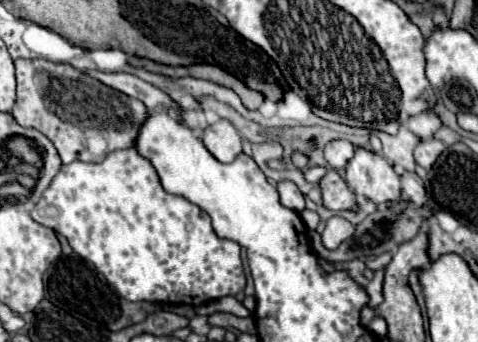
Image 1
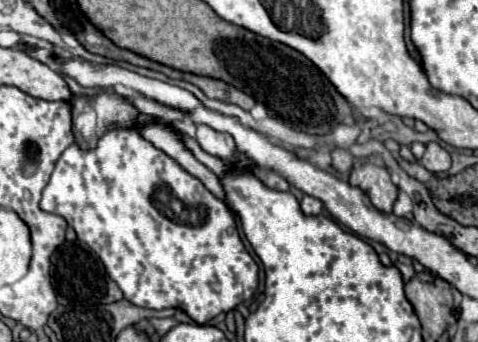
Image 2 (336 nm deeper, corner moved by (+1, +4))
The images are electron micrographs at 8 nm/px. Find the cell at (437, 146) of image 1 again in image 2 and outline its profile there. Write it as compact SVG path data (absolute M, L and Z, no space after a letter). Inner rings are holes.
M428 143L426 145L426 153L424 157L420 159L420 163L432 171L432 173L438 173L438 171L448 171L450 169L450 155L446 149L442 149L438 143Z

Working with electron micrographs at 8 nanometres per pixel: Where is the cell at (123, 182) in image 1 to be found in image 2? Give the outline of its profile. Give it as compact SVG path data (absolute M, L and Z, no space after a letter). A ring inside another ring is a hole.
M114 129L108 131L100 137L98 147L96 149L80 149L76 143L72 143L56 161L56 167L52 171L52 177L48 181L48 185L42 191L42 201L40 201L42 211L46 213L56 213L60 217L66 219L66 223L76 231L78 239L84 241L104 263L110 279L122 289L124 299L134 303L136 307L146 307L146 309L166 309L166 307L174 307L174 309L182 309L184 313L188 313L198 325L208 323L210 319L214 319L220 313L228 313L232 311L238 303L250 299L258 287L258 265L254 263L254 259L250 257L250 253L244 249L240 235L238 235L238 227L236 227L236 219L230 213L230 209L224 205L222 199L214 197L196 177L192 177L190 173L186 173L174 159L170 159L166 153L162 153L160 149L156 149L152 143L148 143L146 139L142 139L138 135L138 131L134 129Z

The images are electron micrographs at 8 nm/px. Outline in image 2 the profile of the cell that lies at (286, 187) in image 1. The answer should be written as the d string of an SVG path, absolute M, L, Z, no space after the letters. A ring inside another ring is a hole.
M304 195L304 199L300 201L300 207L306 215L318 215L322 213L322 201L320 199L314 199L312 195Z

